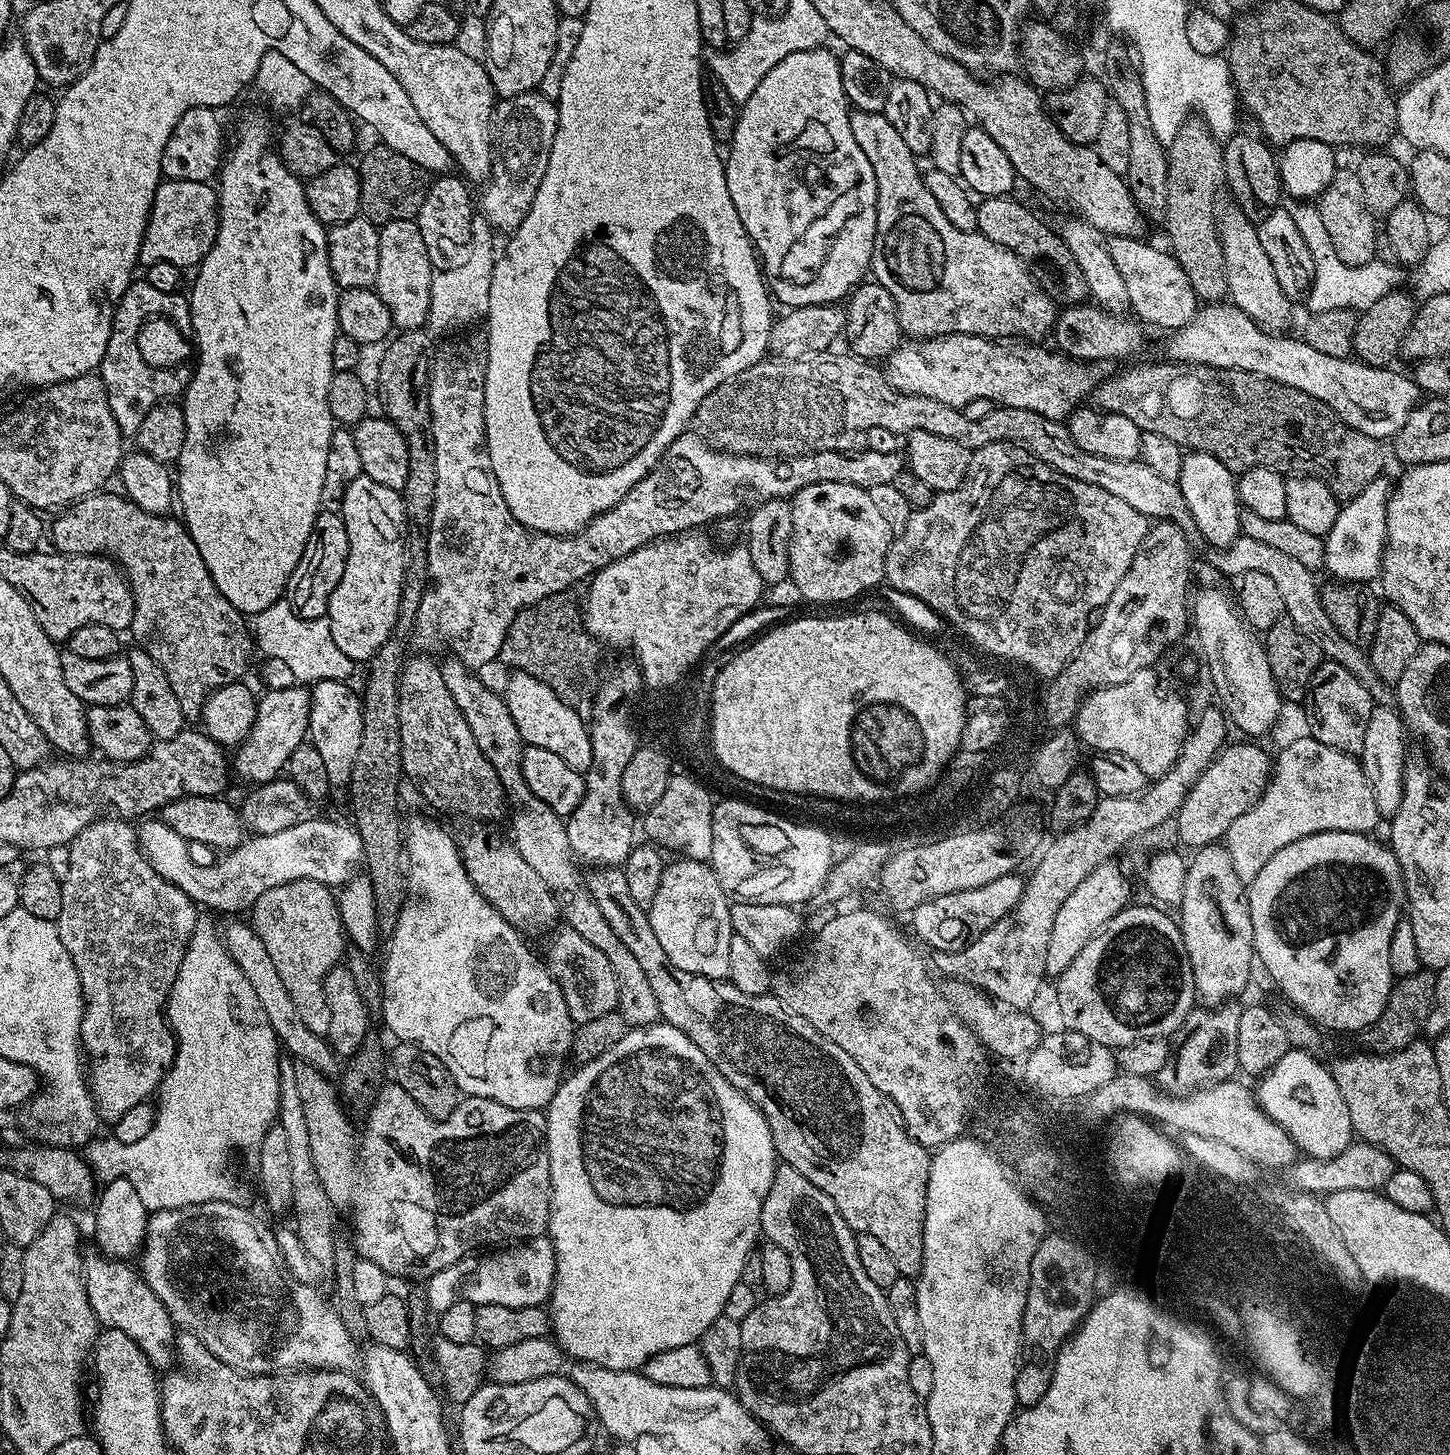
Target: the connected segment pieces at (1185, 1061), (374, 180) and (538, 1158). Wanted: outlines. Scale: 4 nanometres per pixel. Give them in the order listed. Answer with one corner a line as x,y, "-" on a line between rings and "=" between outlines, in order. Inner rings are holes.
1225,1002
1215,1006
1193,1007
1191,1014
1184,1019
1184,1041
1180,1049
1175,1049
1170,1066
1158,1073
1158,1084
1161,1089
1170,1086
1170,1094
1187,1094
1209,1084
1220,1084
1223,1080
1233,1079
1237,1075
1238,1062
1238,1018
1241,1005
1236,1002
=
375,146
358,163
360,173
360,215
371,224
383,226
399,220
411,220
418,214
428,193
430,174
406,154
=
303,1062
297,1063
298,1094
302,1094
302,1110
306,1110
306,1131
310,1134
310,1154
314,1158
314,1166
318,1170
318,1182
322,1182
322,1190
326,1190
326,1198
333,1209
349,1212
352,1215
352,1236
354,1247
361,1257
388,1273
389,1277
409,1276
412,1280
423,1281
434,1275
438,1270
458,1262
462,1257
475,1253
483,1244
488,1246
504,1246
509,1242
523,1242
542,1236
548,1230
548,1215
550,1214
550,1162
548,1161
548,1118
543,1111
531,1108
518,1110
510,1106
502,1106
502,1102
494,1102
490,1098
470,1096
461,1099
454,1111
444,1120
435,1120
402,1086
388,1082
376,1094
376,1102
368,1109
364,1124
364,1133
360,1136
360,1144
356,1141
356,1132
348,1121
349,1113
329,1077
321,1074
318,1069

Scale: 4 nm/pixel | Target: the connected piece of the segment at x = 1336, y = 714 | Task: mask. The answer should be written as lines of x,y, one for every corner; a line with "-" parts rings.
1325,659
1310,678
1302,697
1303,704
1304,712
1308,715
1307,735
1326,746
1334,746
1334,750
1353,754
1362,751
1373,702
1366,686
1362,686
1362,682
1358,682
1358,678
1354,678
1346,666
1338,666
1338,662

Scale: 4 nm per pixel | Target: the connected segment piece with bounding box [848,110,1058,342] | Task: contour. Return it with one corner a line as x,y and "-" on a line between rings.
849,111
850,134
858,142
862,154
870,162
876,179
876,237
870,272
875,283
880,284
890,294
898,310
898,322
905,337
927,340
933,336
950,336
955,332
965,332
968,336
1004,338
1007,332
1029,336
1036,342
1039,336
1053,331
1056,326
1058,305
1056,301
1040,289
1026,266
1010,250
1000,244
990,242
979,230
963,232
950,226
950,218
938,206
938,198
926,190
922,168
916,165
917,153
906,146
898,130
883,112

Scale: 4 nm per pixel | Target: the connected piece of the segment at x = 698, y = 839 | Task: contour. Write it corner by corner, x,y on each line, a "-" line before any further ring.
675,773
667,782
665,793
643,815
645,837
657,847
672,850
685,859
709,861
713,852
714,808
714,799
700,783

